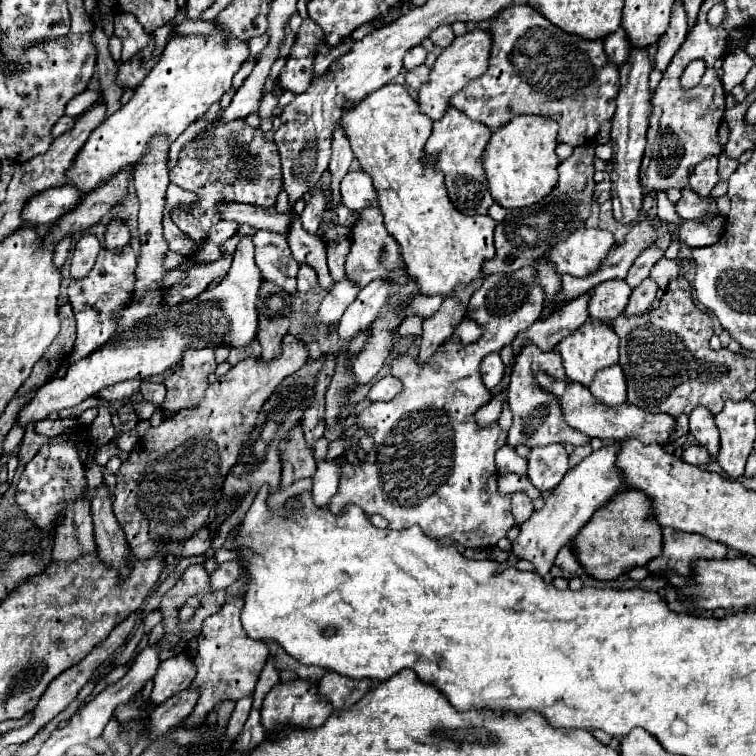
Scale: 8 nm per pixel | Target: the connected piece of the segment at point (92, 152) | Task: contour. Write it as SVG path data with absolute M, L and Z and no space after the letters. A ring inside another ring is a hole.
M216 30L214 38L182 36L166 44L158 64L148 72L134 96L118 112L108 116L86 140L66 170L66 180L80 192L90 192L120 170L134 166L150 148L152 138L164 136L172 144L192 122L204 118L214 102L232 86L234 74L248 58L248 44ZM230 38L232 42L222 42Z

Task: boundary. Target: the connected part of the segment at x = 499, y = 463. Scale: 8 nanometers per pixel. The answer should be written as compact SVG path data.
M502 446L496 452L496 468L500 474L518 474L518 476L526 476L528 470L528 462L524 458L520 458L514 450L510 450L508 446Z

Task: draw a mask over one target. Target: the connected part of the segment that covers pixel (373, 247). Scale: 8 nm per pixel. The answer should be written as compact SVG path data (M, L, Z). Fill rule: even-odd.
M370 206L370 210L364 210L358 216L358 224L352 230L352 248L346 258L346 278L352 280L358 288L364 288L366 284L370 284L370 280L386 280L392 286L390 296L394 296L400 292L402 286L410 282L410 276L406 274L406 264L400 254L400 246L386 232L378 206Z

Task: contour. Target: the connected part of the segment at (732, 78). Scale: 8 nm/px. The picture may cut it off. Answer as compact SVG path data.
M738 48L734 54L728 54L723 60L722 69L724 71L722 84L725 92L741 84L753 65L753 60L746 54L746 50Z

